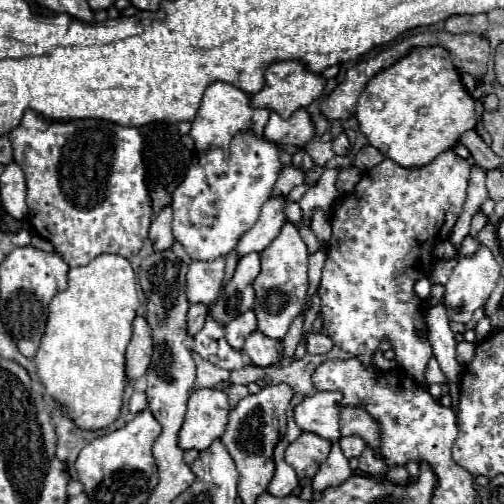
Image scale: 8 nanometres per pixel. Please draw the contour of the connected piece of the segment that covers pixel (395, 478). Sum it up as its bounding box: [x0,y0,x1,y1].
[387,466,409,486]

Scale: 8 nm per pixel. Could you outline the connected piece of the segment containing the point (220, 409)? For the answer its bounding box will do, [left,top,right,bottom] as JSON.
[179,388,229,450]

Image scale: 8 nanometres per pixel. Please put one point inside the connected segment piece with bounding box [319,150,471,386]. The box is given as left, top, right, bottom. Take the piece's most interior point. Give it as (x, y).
(384, 233)

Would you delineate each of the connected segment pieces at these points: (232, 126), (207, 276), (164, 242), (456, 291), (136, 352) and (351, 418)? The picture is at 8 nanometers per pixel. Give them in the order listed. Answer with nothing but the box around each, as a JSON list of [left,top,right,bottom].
[[189,82,269,152],[187,260,225,304],[149,206,175,252],[443,244,501,324],[127,316,153,380],[339,406,379,446]]

